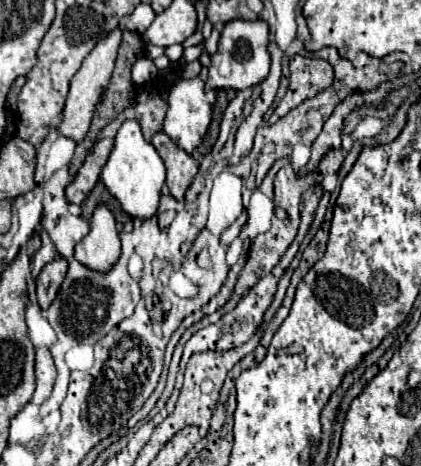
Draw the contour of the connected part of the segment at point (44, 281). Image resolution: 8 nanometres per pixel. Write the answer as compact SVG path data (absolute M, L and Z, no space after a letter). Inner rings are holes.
M58 256L58 260L48 262L48 264L42 268L40 276L36 278L38 302L40 302L42 310L46 310L46 308L52 304L52 300L56 298L58 288L60 288L60 284L62 284L64 276L66 276L66 268L68 268L68 262L66 262L62 256Z

